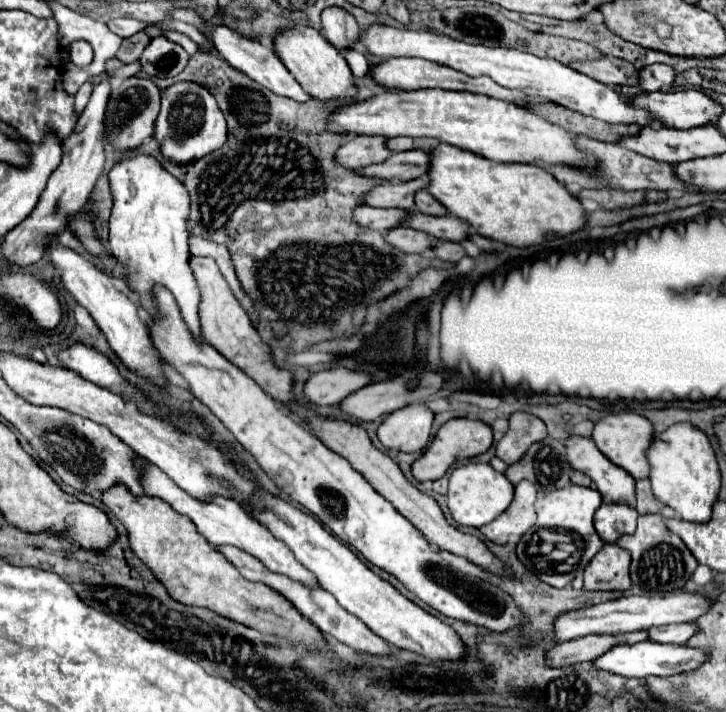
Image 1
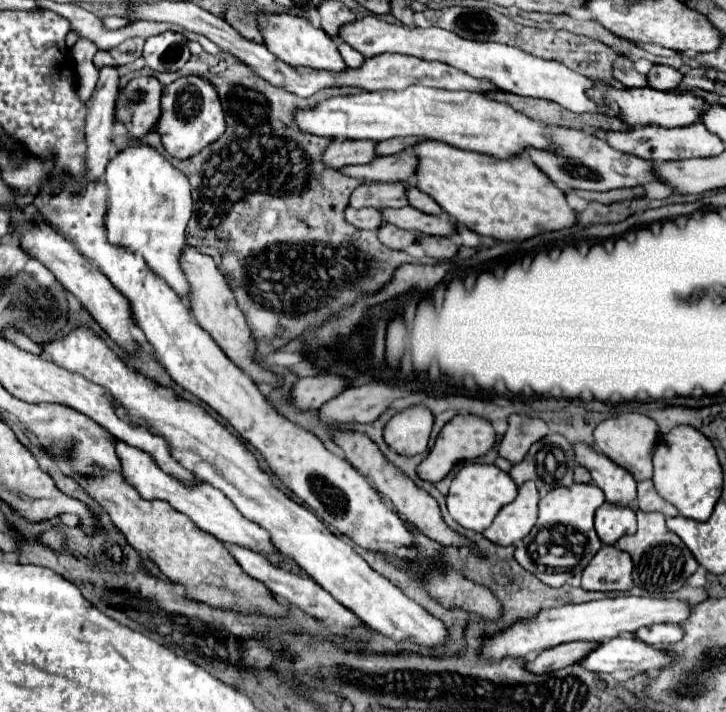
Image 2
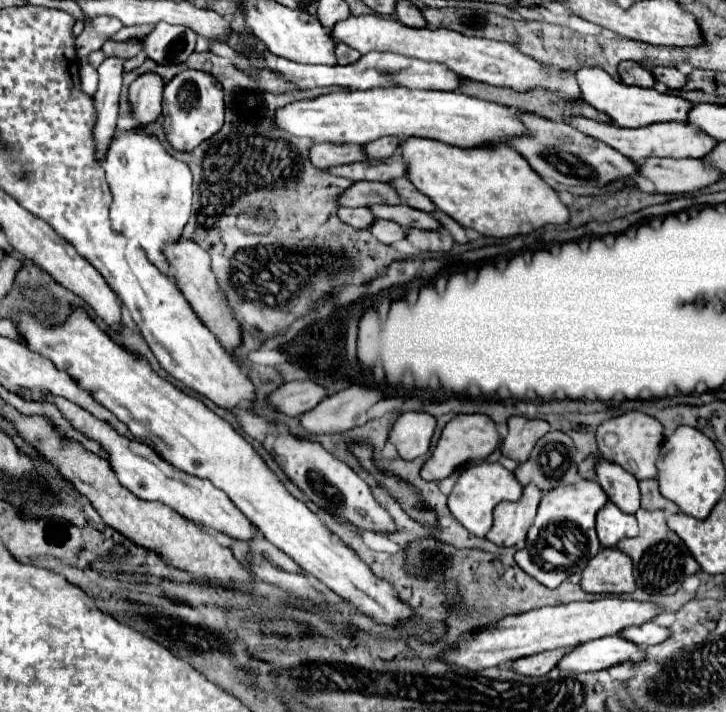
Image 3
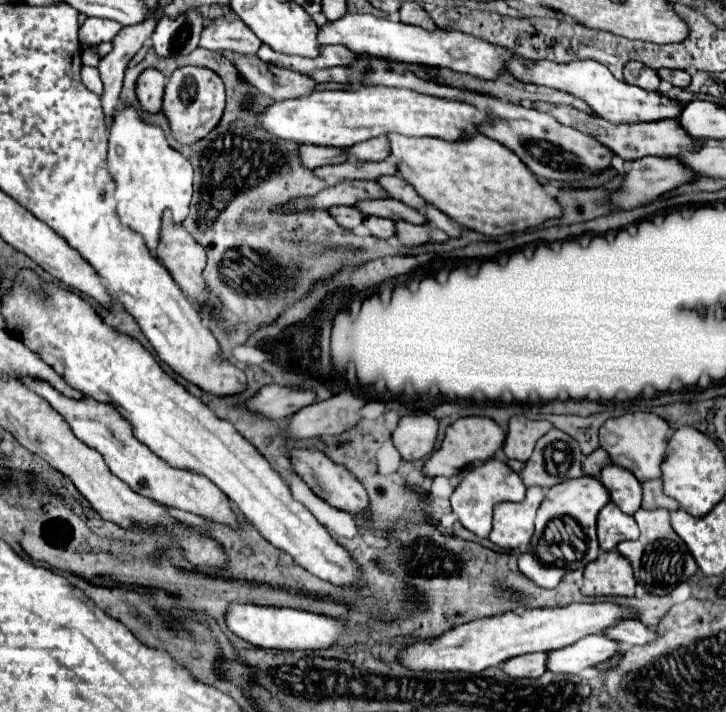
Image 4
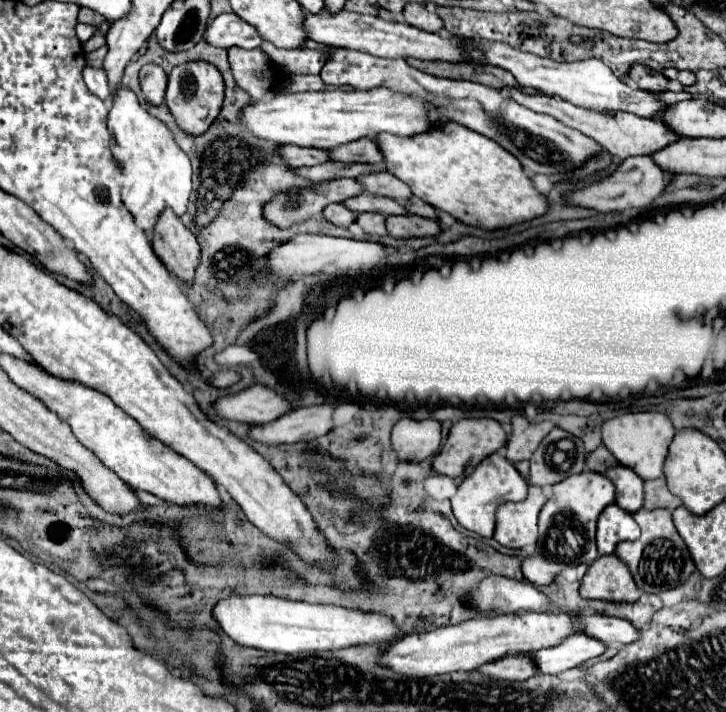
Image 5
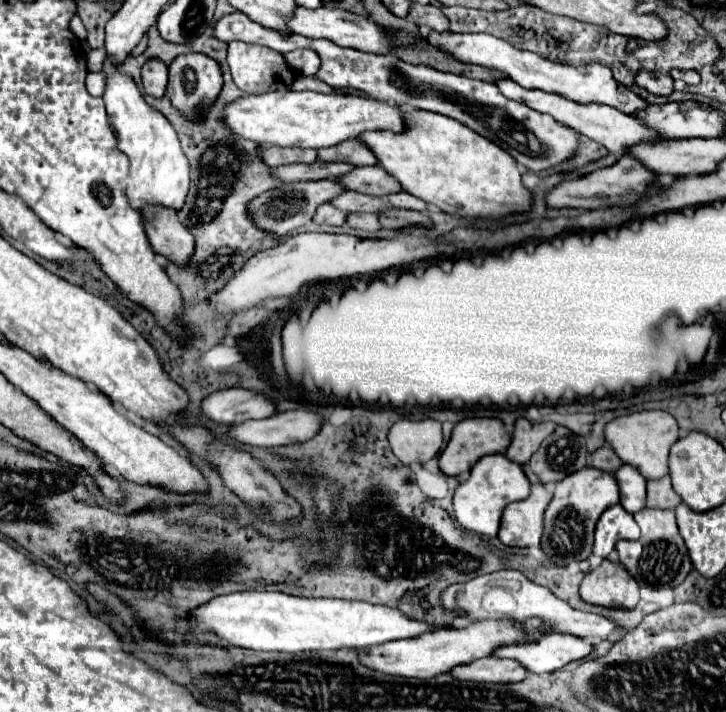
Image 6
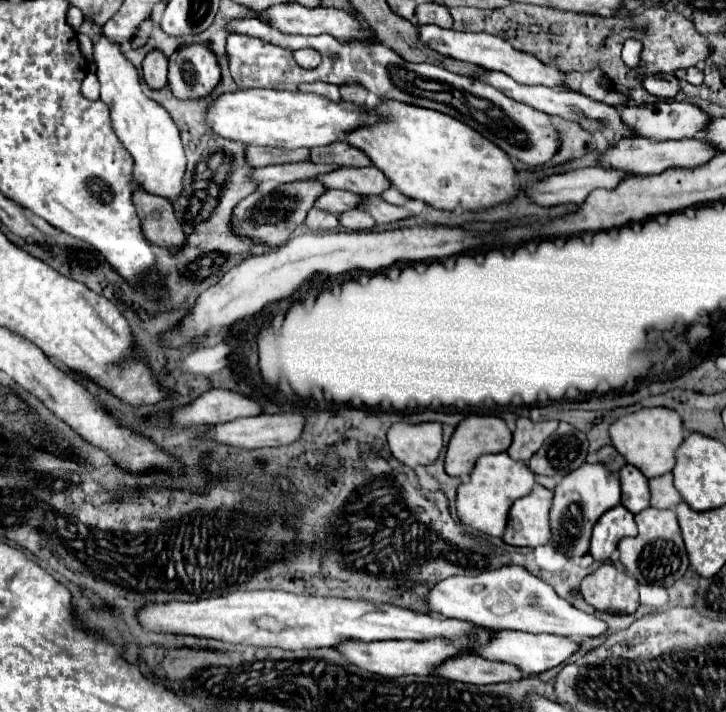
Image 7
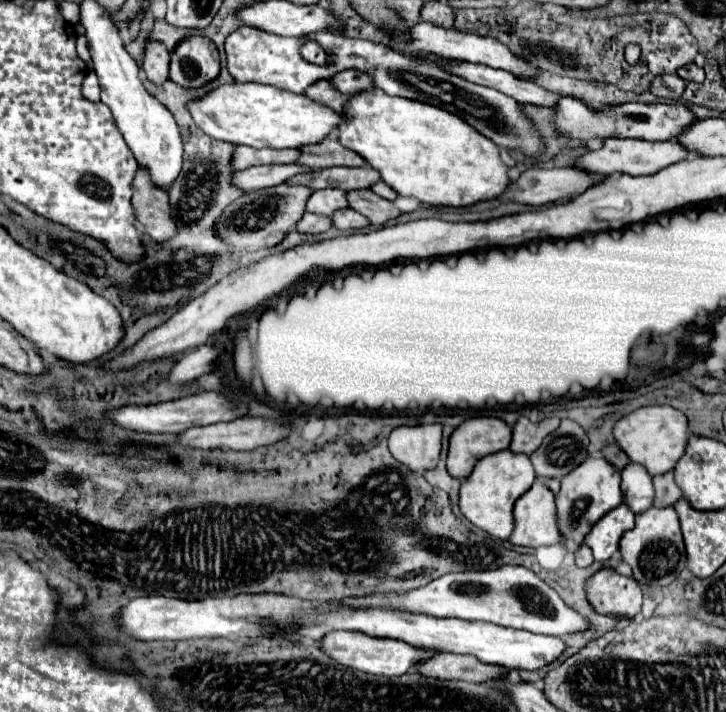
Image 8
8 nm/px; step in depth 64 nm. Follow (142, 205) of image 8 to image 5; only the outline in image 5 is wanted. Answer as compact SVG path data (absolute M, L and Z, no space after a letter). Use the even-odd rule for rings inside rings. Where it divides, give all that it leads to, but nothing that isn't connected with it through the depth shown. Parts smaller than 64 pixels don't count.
M166 208L158 218L152 248L172 276L192 286L194 272L200 264L200 244L170 208Z

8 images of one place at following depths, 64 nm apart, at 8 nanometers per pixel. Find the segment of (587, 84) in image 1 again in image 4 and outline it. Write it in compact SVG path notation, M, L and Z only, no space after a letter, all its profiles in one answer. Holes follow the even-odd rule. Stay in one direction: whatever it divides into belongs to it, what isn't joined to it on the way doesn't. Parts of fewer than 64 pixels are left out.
M346 14L336 22L326 22L320 26L320 44L342 44L348 46L356 54L374 54L374 56L392 56L396 60L450 68L454 72L470 74L482 80L496 80L502 74L510 74L508 62L516 58L514 52L502 48L500 44L492 44L480 40L476 36L468 36L464 32L450 30L422 30L418 26L408 26L402 22L390 22L372 14Z

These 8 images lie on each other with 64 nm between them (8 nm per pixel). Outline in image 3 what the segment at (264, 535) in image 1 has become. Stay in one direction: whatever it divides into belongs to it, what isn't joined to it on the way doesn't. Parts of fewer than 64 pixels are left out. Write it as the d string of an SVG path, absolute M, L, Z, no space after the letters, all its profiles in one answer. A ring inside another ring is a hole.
M48 396L48 402L56 404L60 408L60 412L80 432L84 432L88 438L102 444L102 448L110 454L110 466L114 468L116 476L138 498L142 498L142 500L160 500L166 506L180 512L184 518L188 518L192 522L200 522L200 524L204 524L204 526L208 526L208 528L212 528L212 530L216 530L220 534L226 534L230 538L244 540L244 542L256 538L256 528L252 526L252 522L248 522L248 518L238 512L238 508L232 504L232 500L222 490L216 490L210 484L210 480L202 480L202 478L190 476L190 474L186 474L182 470L176 470L166 460L156 456L156 452L152 452L152 448L148 448L146 444L140 444L140 442L134 442L134 440L128 440L128 438L116 434L114 428L100 422L98 418L94 418L92 414L88 414L86 410L82 410L80 406L72 404L68 400L62 400L58 396Z

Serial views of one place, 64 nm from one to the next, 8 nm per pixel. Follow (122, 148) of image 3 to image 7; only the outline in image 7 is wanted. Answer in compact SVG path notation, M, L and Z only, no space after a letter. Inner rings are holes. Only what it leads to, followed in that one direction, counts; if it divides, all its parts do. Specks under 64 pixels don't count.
M104 34L98 42L94 42L94 60L98 66L96 74L102 84L102 102L110 108L112 128L122 146L134 158L132 184L146 190L148 194L156 194L166 198L168 202L176 202L182 192L186 156L174 120L164 108L160 108L160 104L144 96L136 68L124 58L120 46L112 44Z

